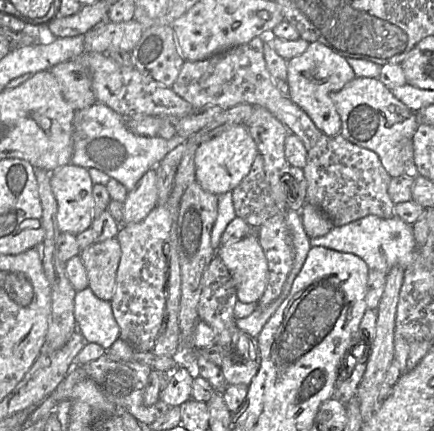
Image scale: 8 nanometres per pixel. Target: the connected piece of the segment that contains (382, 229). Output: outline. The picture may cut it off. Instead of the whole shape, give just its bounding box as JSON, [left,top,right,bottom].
[310,215,416,274]

